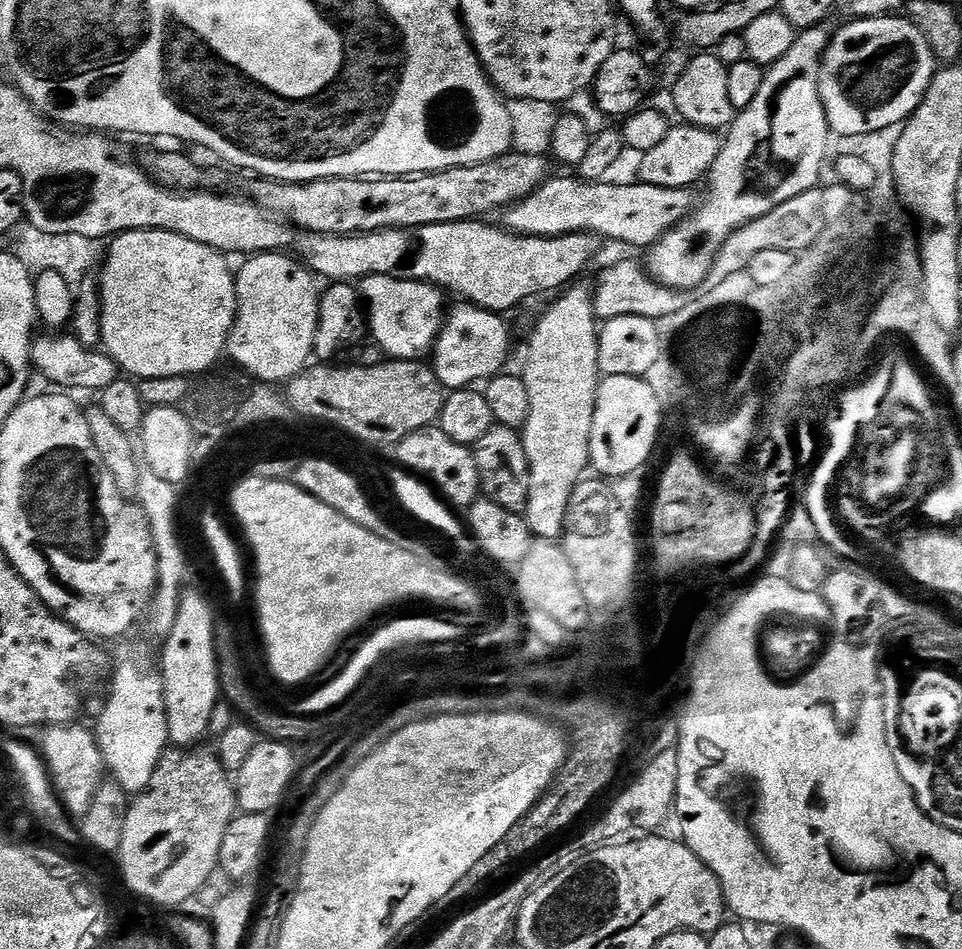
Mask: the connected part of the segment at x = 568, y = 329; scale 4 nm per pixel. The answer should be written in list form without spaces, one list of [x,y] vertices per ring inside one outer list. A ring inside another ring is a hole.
[[[569,286],[555,297],[544,312],[528,340],[528,357],[524,360],[522,379],[530,396],[530,412],[522,429],[522,439],[528,463],[528,502],[522,515],[533,537],[544,542],[556,542],[564,535],[564,519],[574,490],[585,479],[590,461],[590,426],[594,422],[596,391],[601,382],[598,366],[598,321],[591,291]]]

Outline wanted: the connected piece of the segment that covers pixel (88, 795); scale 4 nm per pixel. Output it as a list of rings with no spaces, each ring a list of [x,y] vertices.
[[[80,722],[54,724],[45,727],[40,734],[38,751],[48,768],[52,787],[64,803],[64,809],[69,816],[83,818],[86,810],[90,810],[90,802],[94,802],[94,794],[106,780],[106,767],[96,737],[88,728],[84,729]]]

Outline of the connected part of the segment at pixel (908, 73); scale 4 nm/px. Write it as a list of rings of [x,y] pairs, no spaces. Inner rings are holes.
[[[904,14],[849,21],[831,33],[816,75],[829,129],[838,136],[867,134],[907,121],[934,75],[934,57],[922,34]]]

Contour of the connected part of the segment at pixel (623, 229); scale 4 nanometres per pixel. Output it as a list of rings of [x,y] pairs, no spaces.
[[[575,175],[560,176],[557,180],[545,179],[539,188],[535,188],[526,198],[517,204],[509,204],[503,209],[503,227],[518,236],[565,236],[571,232],[586,232],[597,238],[605,236],[608,240],[617,240],[620,244],[629,244],[632,248],[647,250],[661,240],[676,224],[681,224],[694,207],[693,193],[686,188],[663,188],[649,184],[636,183],[630,186],[604,185],[577,178]]]

